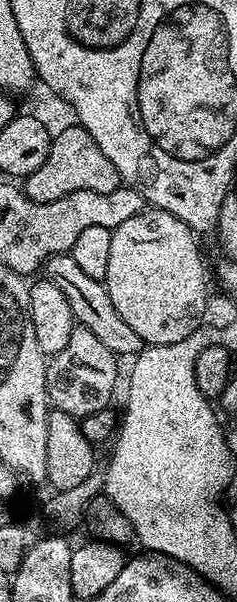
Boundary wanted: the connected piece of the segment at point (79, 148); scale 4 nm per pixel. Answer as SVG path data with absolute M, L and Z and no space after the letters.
M82 127L64 128L53 135L50 154L46 154L46 162L34 170L34 174L23 177L22 190L34 202L54 202L58 198L66 198L66 194L74 194L74 190L94 190L98 194L110 194L110 190L121 187L122 181L118 170L114 170L114 162L102 154L98 142L90 138L90 134Z

